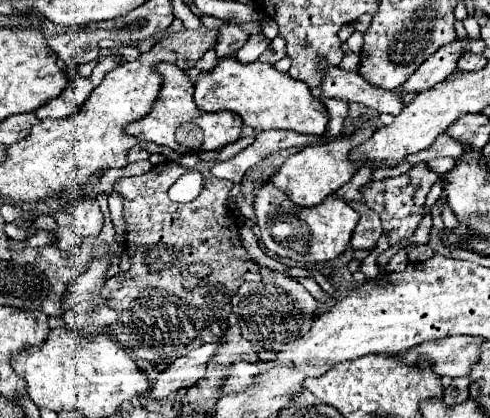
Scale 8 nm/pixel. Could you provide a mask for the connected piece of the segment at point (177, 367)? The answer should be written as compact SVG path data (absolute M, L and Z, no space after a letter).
M220 337L216 343L204 343L198 349L190 351L188 355L178 357L166 371L162 371L162 375L158 377L158 381L150 391L150 397L164 399L168 397L168 393L174 393L182 387L192 387L200 379L200 371L206 371L210 357L222 343L224 339Z

